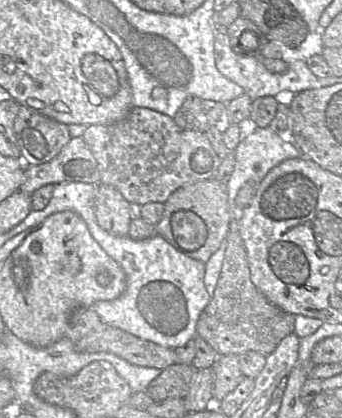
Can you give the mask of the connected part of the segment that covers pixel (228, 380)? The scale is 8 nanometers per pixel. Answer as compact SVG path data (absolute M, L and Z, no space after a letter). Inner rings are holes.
M219 355L211 368L214 372L212 396L221 401L237 387L244 375L235 355Z

